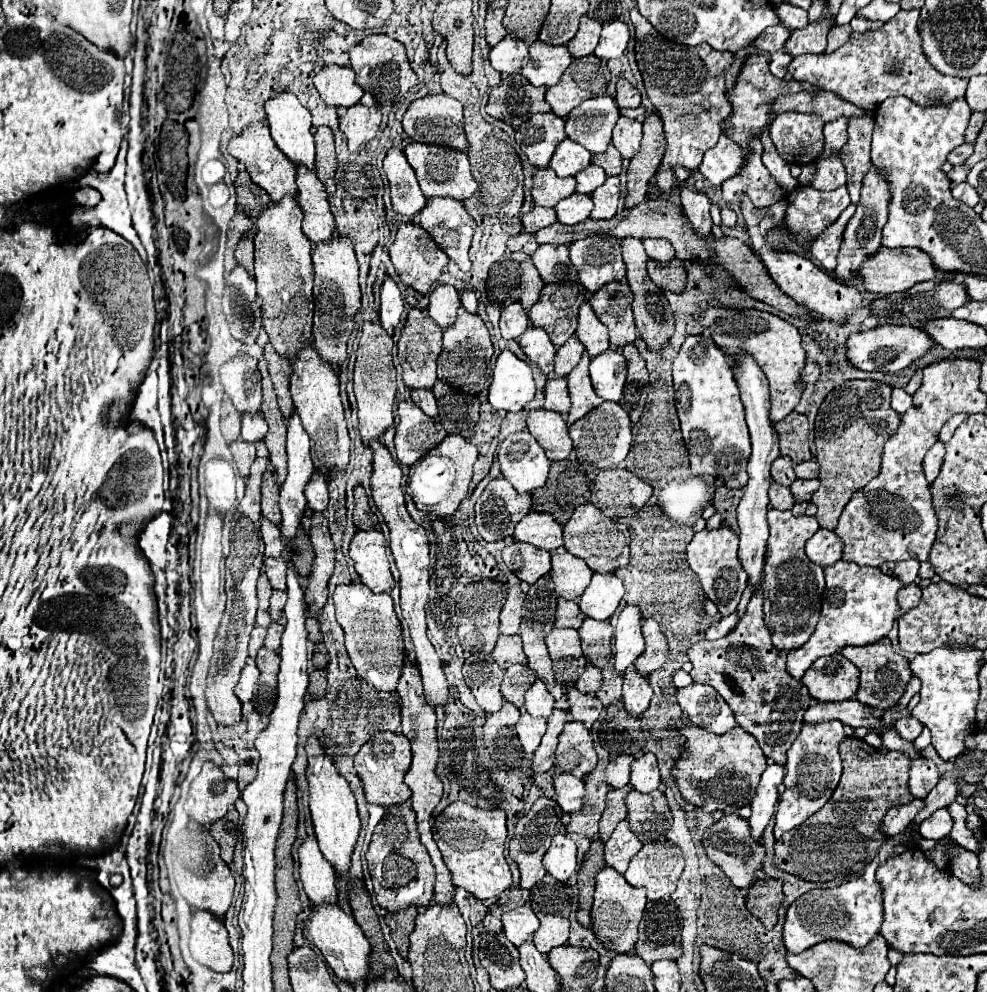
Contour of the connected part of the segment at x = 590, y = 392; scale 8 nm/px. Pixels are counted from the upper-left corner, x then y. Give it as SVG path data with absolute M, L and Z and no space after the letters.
M585 353L581 357L581 361L577 363L577 367L567 375L567 389L569 389L569 397L571 397L571 409L567 413L567 423L569 425L573 425L585 413L589 413L591 409L595 409L603 403L603 399L599 399L595 395L595 389L591 387L591 379L587 375L589 361L591 359Z

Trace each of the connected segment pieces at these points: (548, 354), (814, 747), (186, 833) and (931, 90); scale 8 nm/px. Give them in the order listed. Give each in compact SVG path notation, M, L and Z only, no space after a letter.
M527 327L523 335L531 335L531 361L537 363L539 371L543 375L549 375L553 371L553 357L555 357L555 347L549 341L547 333L537 327Z
M827 721L827 723L803 725L799 737L793 741L791 749L787 751L785 781L783 781L785 791L779 797L777 813L775 813L775 839L781 839L785 831L799 827L807 817L811 817L831 799L841 777L839 743L843 739L845 739L843 723Z
M193 819L185 827L177 827L175 823L169 827L169 835L165 837L165 853L171 861L171 867L177 869L177 887L187 903L195 909L205 909L223 917L231 905L233 897L233 875L229 867L223 863L219 855L219 845L211 837L207 825L199 825Z
M917 9L899 11L893 19L883 23L883 27L877 31L865 31L865 33L851 31L849 41L829 55L799 55L799 57L795 57L789 65L789 73L793 79L807 81L811 85L819 85L825 91L831 91L843 99L853 101L857 107L867 107L869 111L875 109L879 103L883 103L887 97L897 97L897 95L905 95L923 107L947 105L947 103L955 101L959 95L965 95L967 79L939 75L939 71L935 71L935 67L931 67L931 63L927 63L927 57L923 55L923 49L921 49L921 35L917 29L917 19L919 19Z

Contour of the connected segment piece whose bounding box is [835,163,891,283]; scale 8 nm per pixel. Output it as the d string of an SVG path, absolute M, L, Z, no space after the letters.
M871 163L869 171L863 177L863 189L861 189L861 199L857 203L857 211L847 223L843 231L843 243L837 253L837 269L835 275L845 283L849 277L855 277L855 267L867 259L867 255L873 255L881 247L881 231L887 223L887 213L889 213L889 203L891 203L891 191L887 177Z

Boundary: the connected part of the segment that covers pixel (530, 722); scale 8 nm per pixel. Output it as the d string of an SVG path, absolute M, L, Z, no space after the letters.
M523 711L515 729L523 751L533 753L535 747L539 747L539 739L543 737L543 731L547 729L547 725L545 725L545 719L535 719Z

